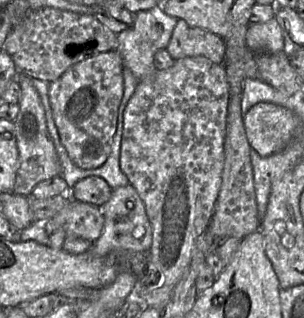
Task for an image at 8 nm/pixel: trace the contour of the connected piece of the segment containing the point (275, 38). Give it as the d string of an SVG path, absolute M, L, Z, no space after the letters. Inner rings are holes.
M276 17L263 23L251 23L247 30L246 45L253 53L283 51L284 37Z

